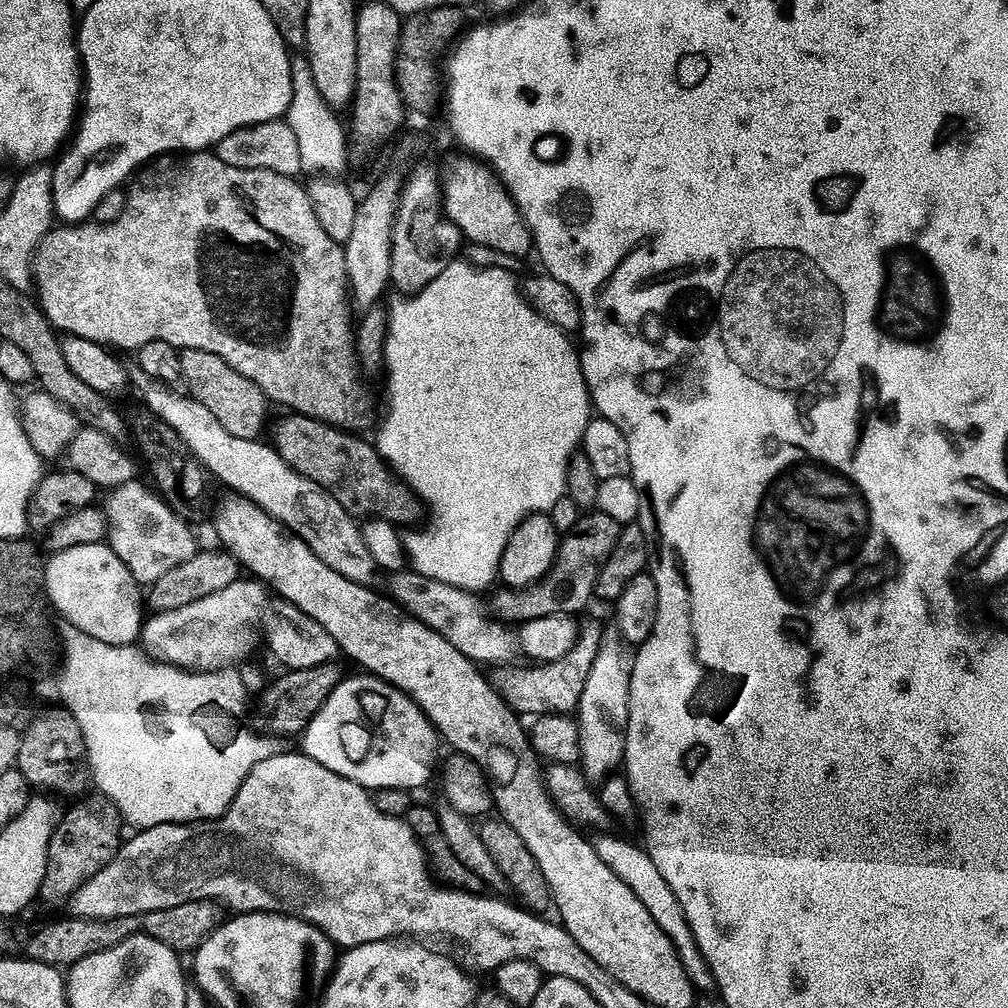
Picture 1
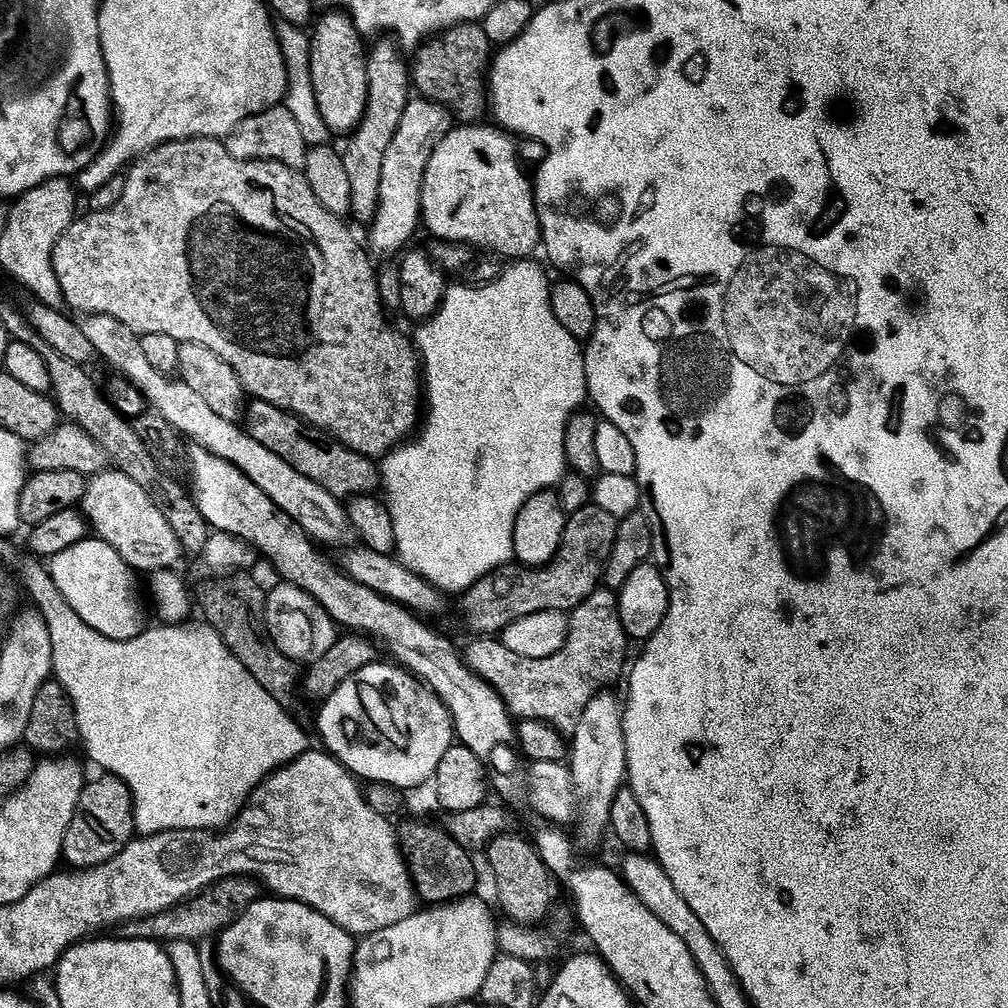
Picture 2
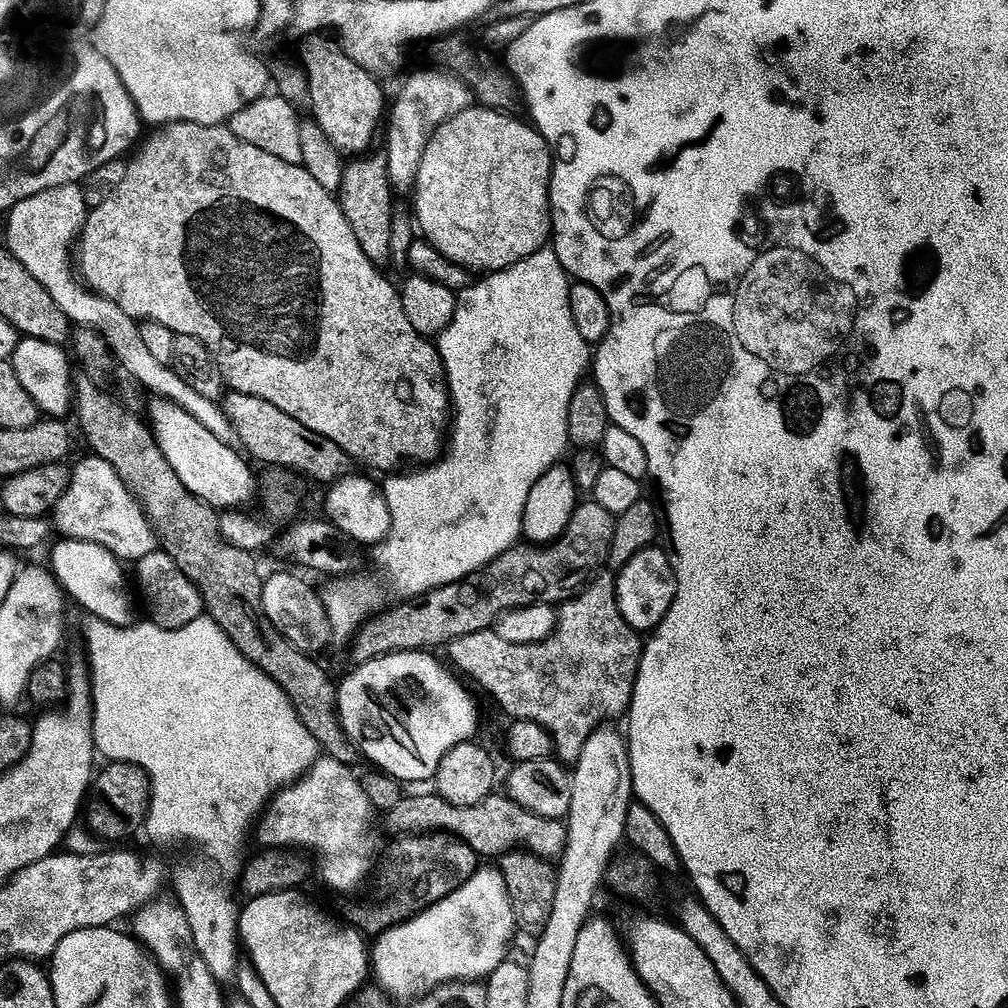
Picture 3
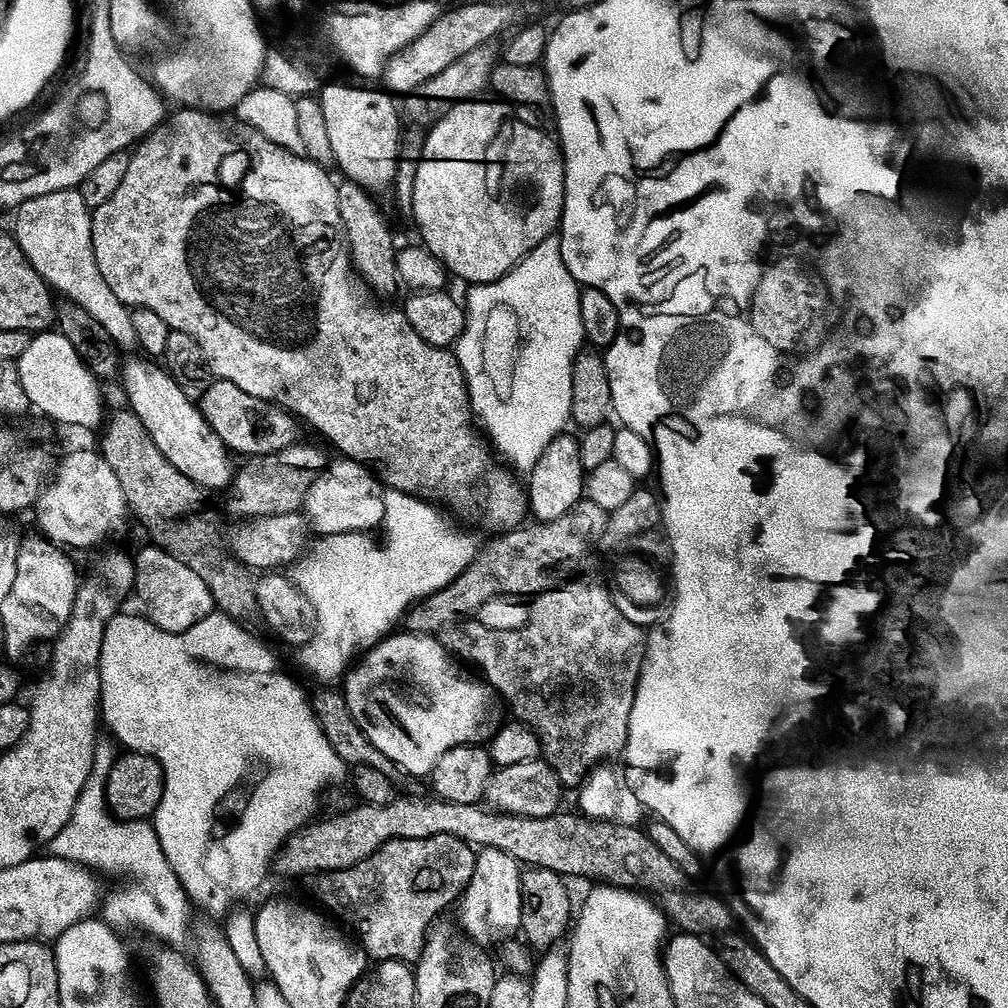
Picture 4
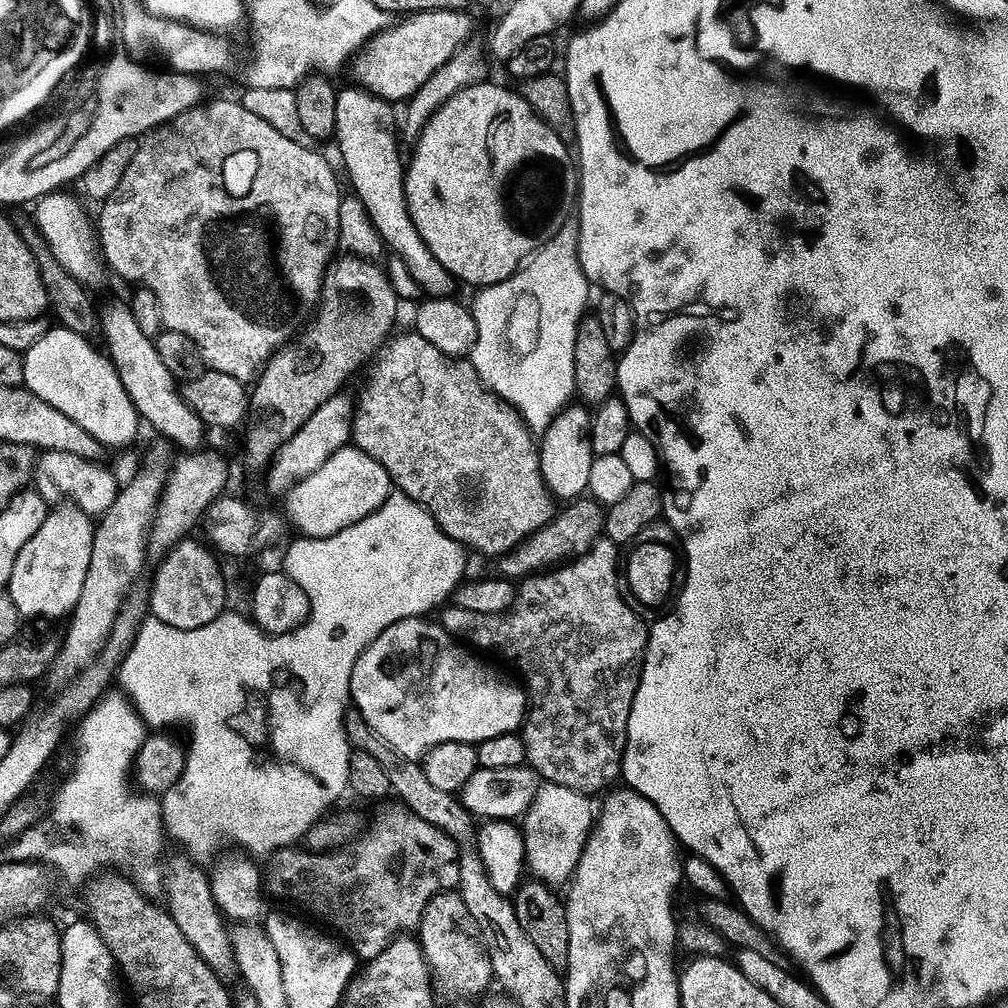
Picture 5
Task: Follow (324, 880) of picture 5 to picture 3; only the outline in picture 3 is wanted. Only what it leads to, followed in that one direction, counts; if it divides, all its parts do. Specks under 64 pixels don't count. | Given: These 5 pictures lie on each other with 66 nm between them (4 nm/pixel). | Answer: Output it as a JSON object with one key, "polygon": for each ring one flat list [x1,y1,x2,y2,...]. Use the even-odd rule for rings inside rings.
{"polygon":[[426,832,423,834,404,834,392,844,392,853,388,864,392,867,392,876,396,879,396,896,389,898,385,904,376,904,373,908,356,908,350,917,351,923,361,933,379,934,385,928,417,913,421,908,439,905,450,893,458,890,466,878,476,873,478,857,466,842,449,832]]}

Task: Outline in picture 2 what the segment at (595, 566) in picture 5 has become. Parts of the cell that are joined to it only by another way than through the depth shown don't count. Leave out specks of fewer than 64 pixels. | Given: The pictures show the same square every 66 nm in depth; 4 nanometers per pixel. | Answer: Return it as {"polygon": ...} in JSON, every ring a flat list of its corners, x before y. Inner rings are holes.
{"polygon":[[607,586,597,587,596,591,590,593,578,607,568,613,566,642,562,642,562,646,546,658,514,654,514,650,509,650,500,639,484,634,479,638,472,638,468,649,463,649,462,659,471,672,481,676,500,695,513,717,520,720,541,720,553,724,559,732,571,734,575,731,576,723,580,721,580,715,586,704,590,702,590,698,612,686,612,683,619,678,620,671,622,671,621,676,625,671,626,661,629,659,630,638,624,632,620,612,616,609,617,599,617,593,613,589]]}

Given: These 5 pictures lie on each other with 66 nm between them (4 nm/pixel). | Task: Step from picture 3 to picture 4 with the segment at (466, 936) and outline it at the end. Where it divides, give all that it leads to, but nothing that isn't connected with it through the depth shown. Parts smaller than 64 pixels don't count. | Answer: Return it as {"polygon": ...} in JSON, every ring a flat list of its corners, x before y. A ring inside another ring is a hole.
{"polygon":[[481,848,475,853,476,865,472,868,472,881,467,881,464,895,458,901,460,907,460,924,464,927,464,932,472,940,477,940,477,945,486,946,491,940,496,940,499,936,504,936,507,932,516,932,520,926,520,907,522,898,520,897,520,874,521,865,510,854,498,850,497,848]]}

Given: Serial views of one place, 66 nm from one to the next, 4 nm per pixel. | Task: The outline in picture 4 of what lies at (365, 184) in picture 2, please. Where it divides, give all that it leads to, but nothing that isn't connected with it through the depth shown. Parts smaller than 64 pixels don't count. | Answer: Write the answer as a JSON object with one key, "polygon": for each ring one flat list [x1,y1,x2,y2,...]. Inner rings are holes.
{"polygon":[[352,180,337,183,338,214,340,228,348,246,348,254,352,258,352,266,377,297,392,296,398,287,396,258,398,244,392,241,392,228,384,217,382,209,376,205,377,197]]}

